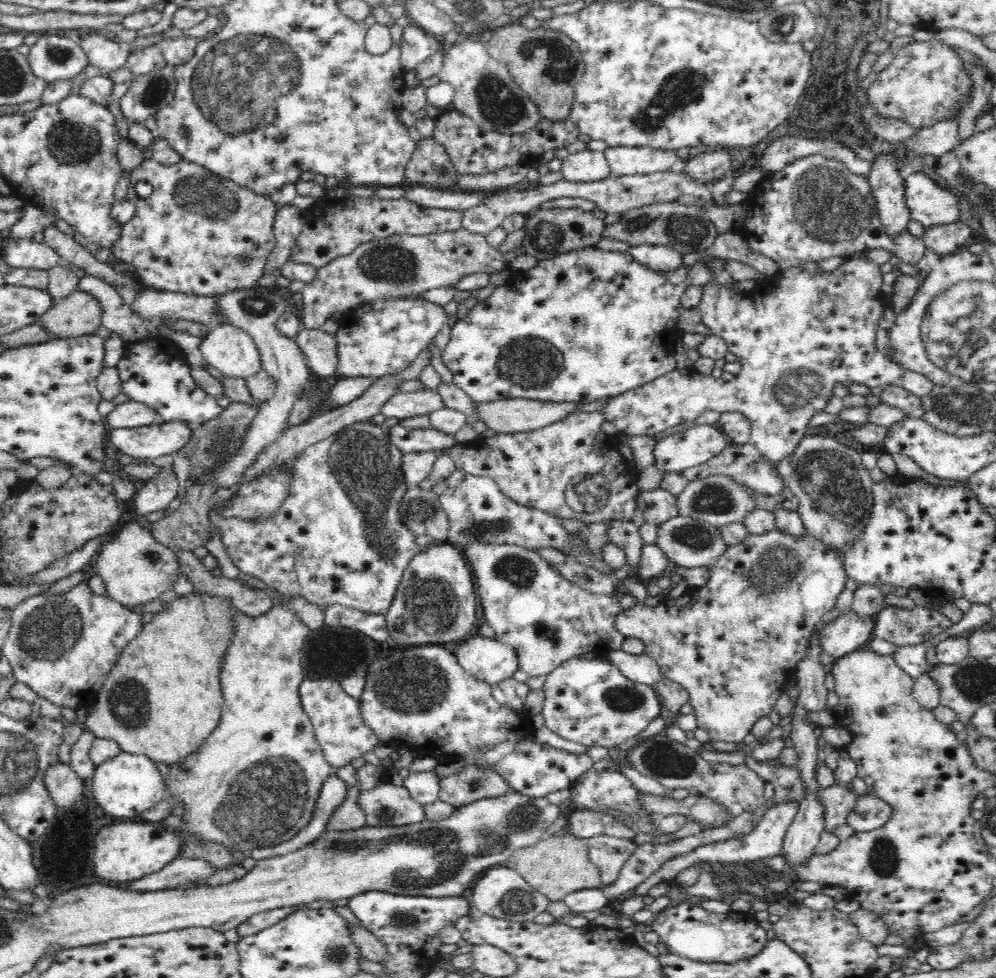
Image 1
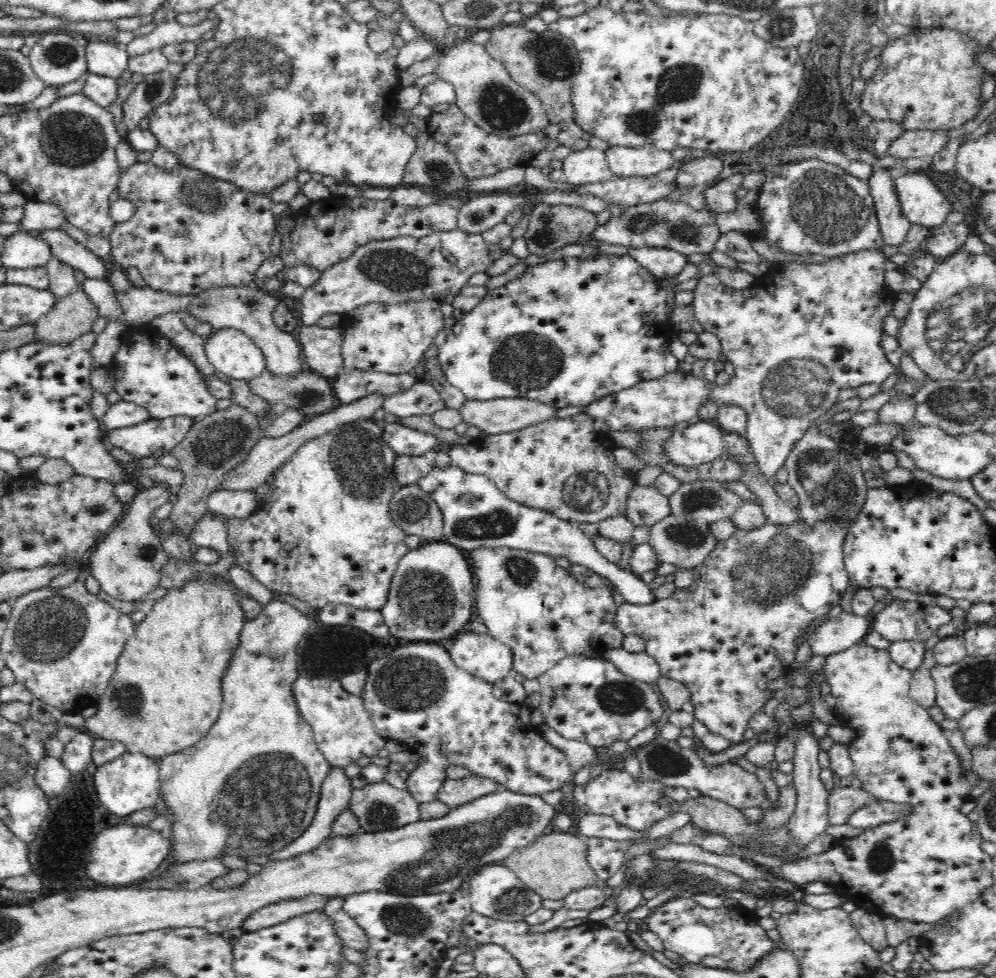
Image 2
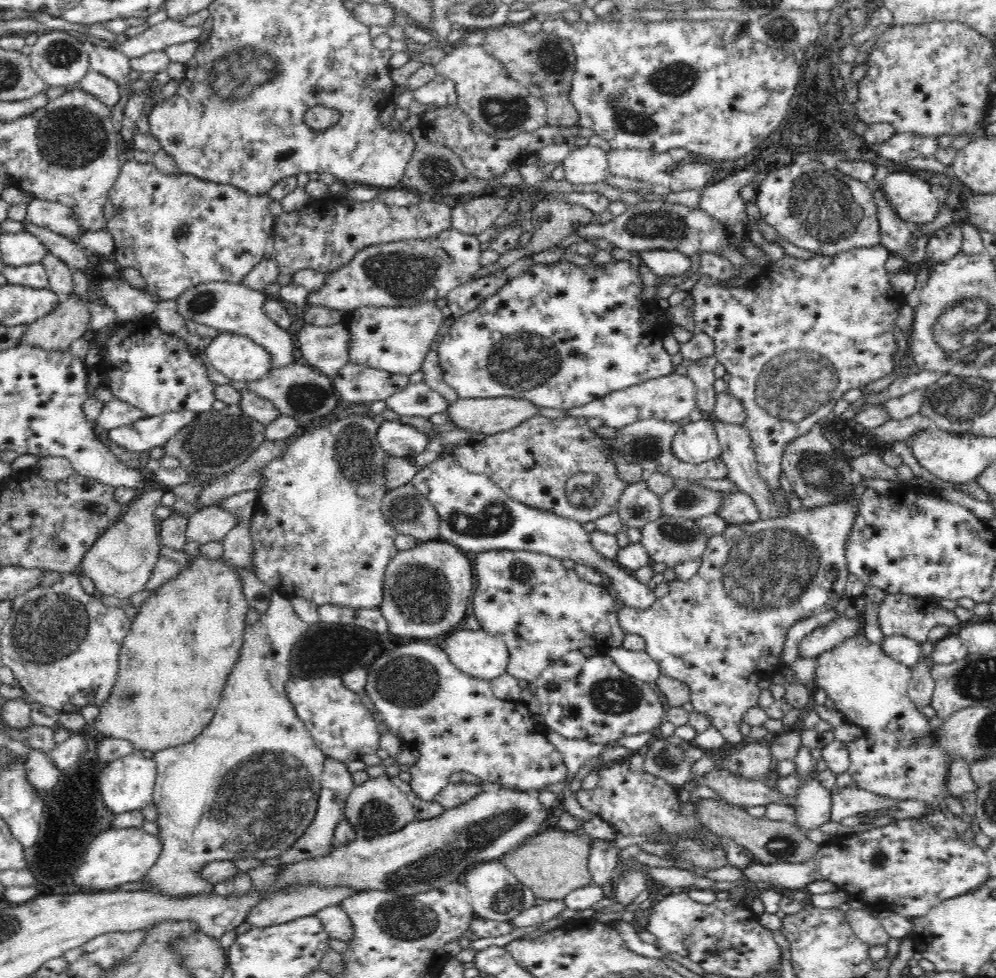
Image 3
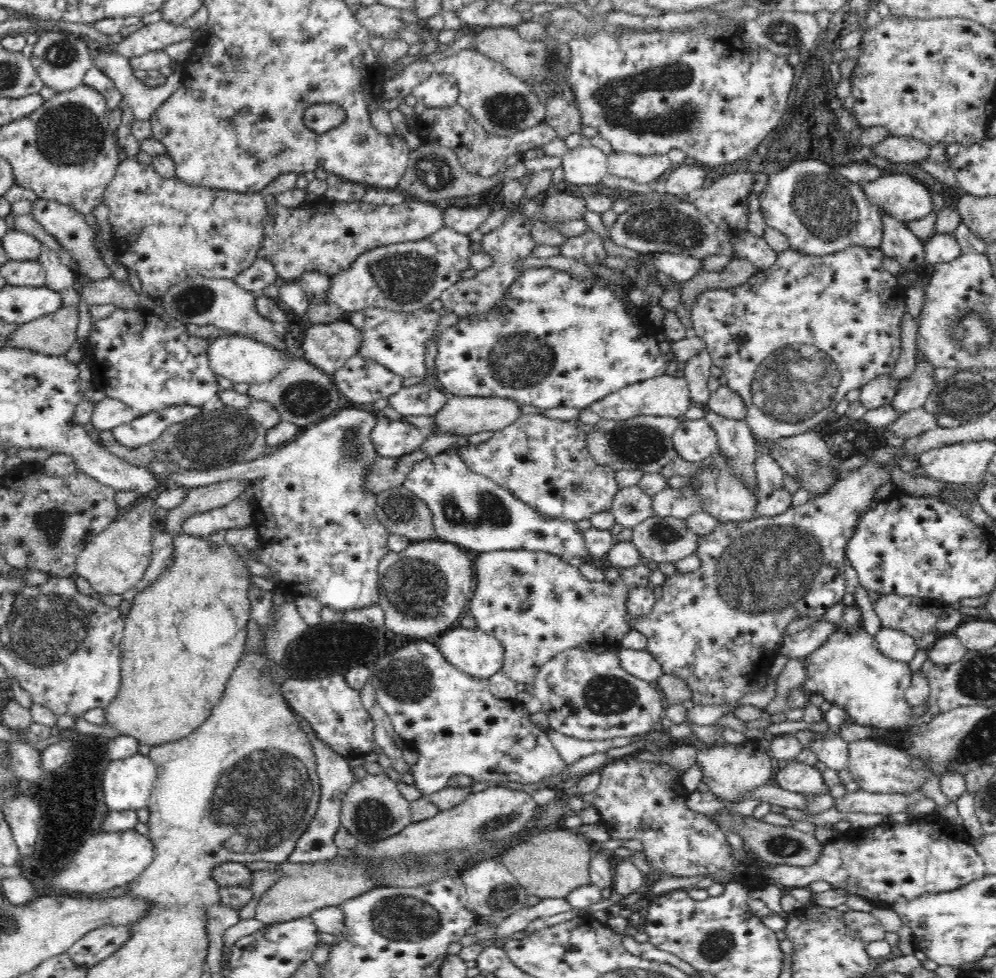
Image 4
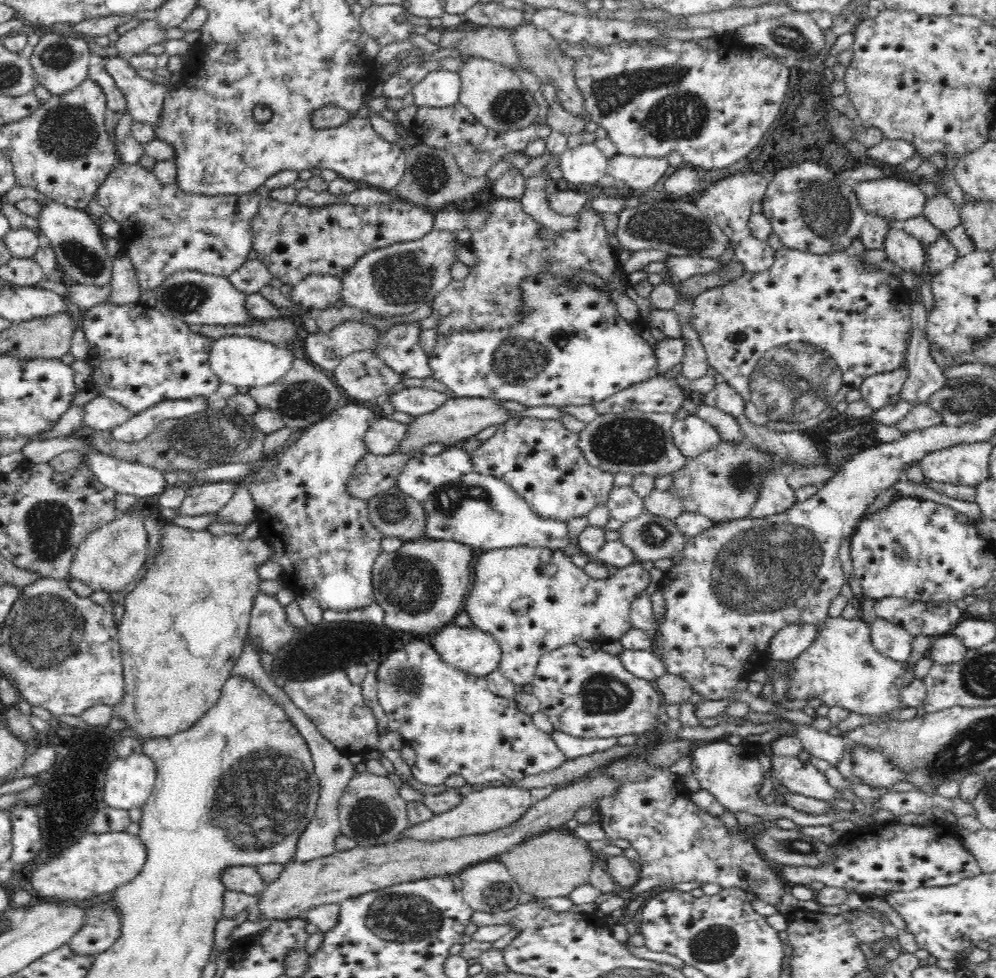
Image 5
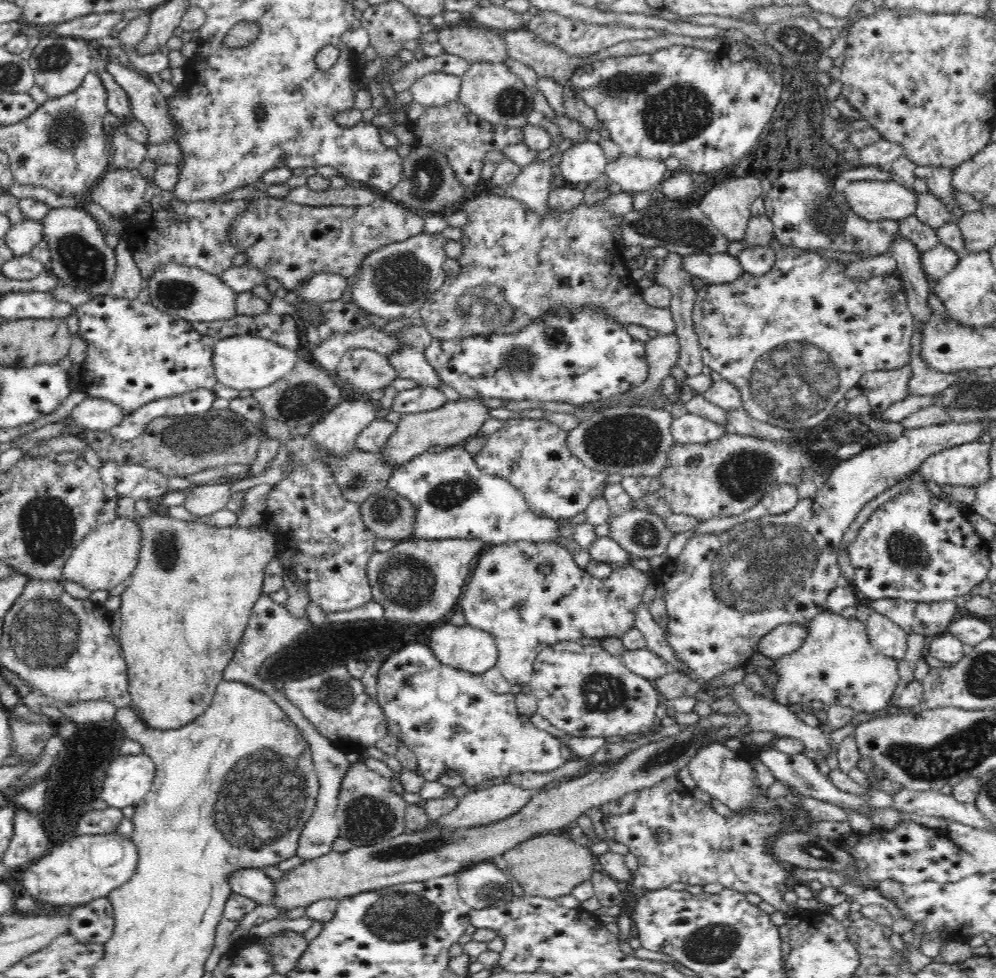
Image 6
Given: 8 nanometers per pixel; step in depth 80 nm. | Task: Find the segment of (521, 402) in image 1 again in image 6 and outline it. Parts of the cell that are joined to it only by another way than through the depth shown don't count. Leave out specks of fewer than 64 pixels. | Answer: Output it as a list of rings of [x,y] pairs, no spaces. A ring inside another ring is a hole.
[[[461,397],[455,401],[448,401],[444,406],[428,412],[416,414],[403,414],[397,424],[396,432],[389,438],[388,444],[381,450],[383,458],[387,458],[390,464],[401,465],[412,458],[416,458],[422,452],[426,452],[430,446],[453,447],[463,444],[466,438],[480,435],[480,427],[491,418],[492,408],[484,405],[480,399],[466,399]]]

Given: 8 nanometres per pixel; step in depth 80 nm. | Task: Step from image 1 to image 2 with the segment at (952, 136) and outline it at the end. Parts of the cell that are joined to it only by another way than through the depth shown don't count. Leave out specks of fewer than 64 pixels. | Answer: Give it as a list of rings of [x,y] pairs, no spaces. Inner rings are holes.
[[[950,129],[940,130],[908,130],[898,141],[892,143],[886,155],[900,159],[921,159],[924,156],[936,156],[950,142]]]

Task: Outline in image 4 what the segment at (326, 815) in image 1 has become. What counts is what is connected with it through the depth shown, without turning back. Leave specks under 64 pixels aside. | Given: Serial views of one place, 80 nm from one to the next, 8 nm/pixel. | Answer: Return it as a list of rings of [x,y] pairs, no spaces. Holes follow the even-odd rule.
[[[297,716],[297,718],[300,721],[302,730],[306,732],[311,740],[314,752],[316,753],[317,774],[321,783],[321,795],[317,813],[308,825],[306,832],[297,840],[295,850],[288,856],[288,862],[296,864],[317,863],[335,859],[341,854],[339,847],[335,843],[335,836],[341,825],[341,808],[344,796],[346,796],[348,789],[354,784],[355,780],[353,770],[348,764],[348,759],[338,755],[332,748],[326,747],[326,743],[316,737],[316,733],[310,729],[310,726],[303,722],[300,716]]]

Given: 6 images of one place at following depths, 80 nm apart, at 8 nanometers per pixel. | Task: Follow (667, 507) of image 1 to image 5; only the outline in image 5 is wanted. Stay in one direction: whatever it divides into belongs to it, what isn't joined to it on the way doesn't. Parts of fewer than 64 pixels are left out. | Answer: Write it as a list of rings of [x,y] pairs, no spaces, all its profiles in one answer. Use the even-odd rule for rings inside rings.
[[[630,485],[614,487],[606,505],[611,517],[624,524],[645,512],[644,499]]]

